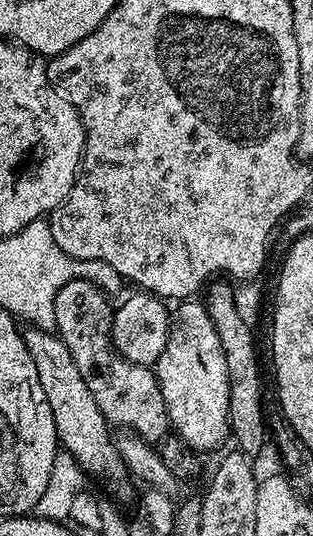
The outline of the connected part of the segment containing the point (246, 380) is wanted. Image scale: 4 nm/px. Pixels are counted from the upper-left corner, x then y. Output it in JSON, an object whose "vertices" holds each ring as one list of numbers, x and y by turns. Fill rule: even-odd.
{"vertices":[[214,281,205,288,204,304,208,317,212,317,212,325,216,325,216,333,224,349,224,361,228,365,230,435,238,442,235,444,243,454,253,457,268,439,268,415,262,412,262,367,258,364,258,347,250,332,251,324,237,308,235,288,229,282,218,282,226,281]]}

